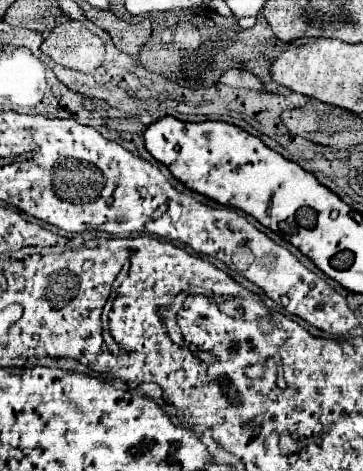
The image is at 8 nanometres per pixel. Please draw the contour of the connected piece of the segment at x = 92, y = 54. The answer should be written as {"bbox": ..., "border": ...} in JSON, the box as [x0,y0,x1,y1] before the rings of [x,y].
{"bbox":[40,20,104,72],"border":[[[80,20],[58,24],[42,42],[40,50],[56,64],[78,72],[92,72],[104,60],[102,40],[96,38]]]}

